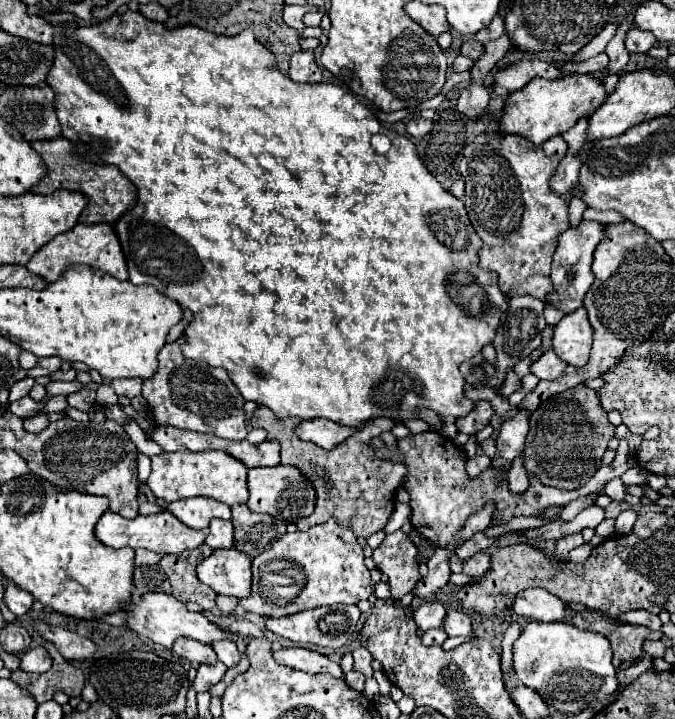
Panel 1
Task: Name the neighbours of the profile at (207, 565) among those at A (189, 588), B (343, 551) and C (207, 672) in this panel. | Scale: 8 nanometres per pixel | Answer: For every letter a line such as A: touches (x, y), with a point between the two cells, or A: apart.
A: touches (200, 580)
B: touches (251, 582)
C: apart

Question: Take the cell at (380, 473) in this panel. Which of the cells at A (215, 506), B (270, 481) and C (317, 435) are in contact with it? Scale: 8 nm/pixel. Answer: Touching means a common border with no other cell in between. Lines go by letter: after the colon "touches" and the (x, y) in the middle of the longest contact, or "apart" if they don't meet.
A: apart
B: touches (309, 480)
C: touches (316, 444)

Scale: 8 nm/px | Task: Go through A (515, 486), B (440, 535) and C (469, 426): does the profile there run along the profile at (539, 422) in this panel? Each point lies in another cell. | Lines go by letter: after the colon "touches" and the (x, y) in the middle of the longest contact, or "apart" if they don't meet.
A: touches (524, 466)
B: touches (555, 487)
C: apart

